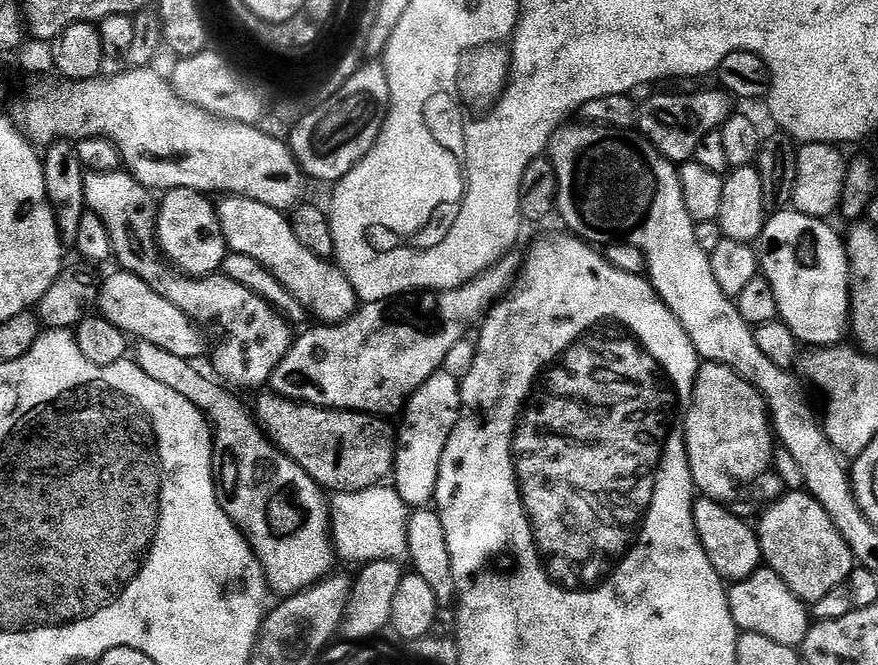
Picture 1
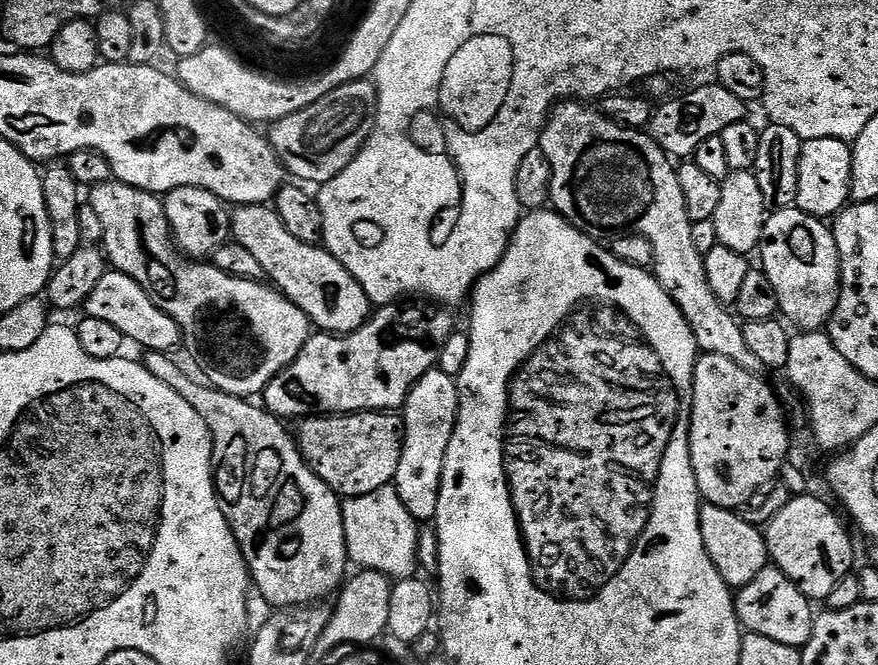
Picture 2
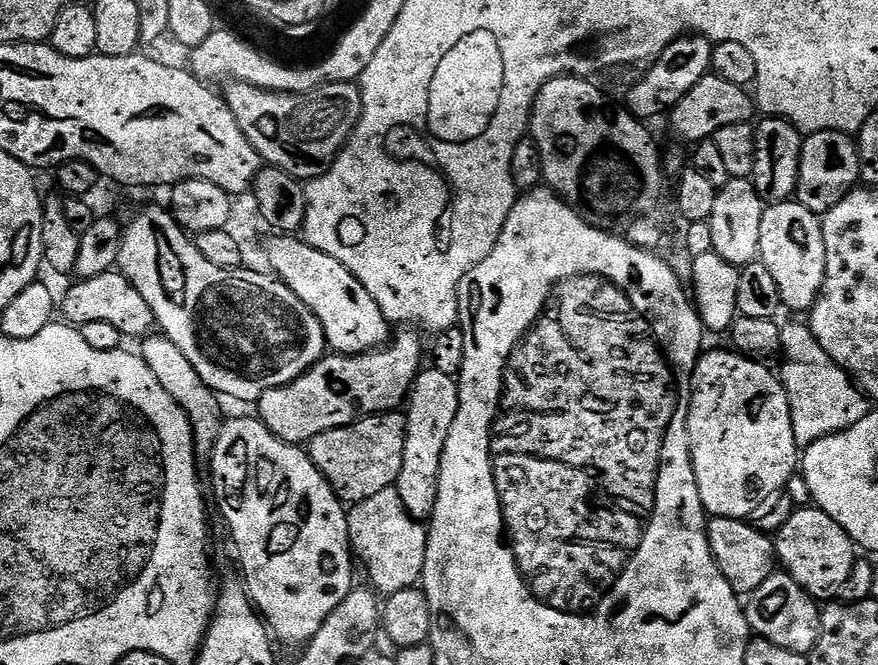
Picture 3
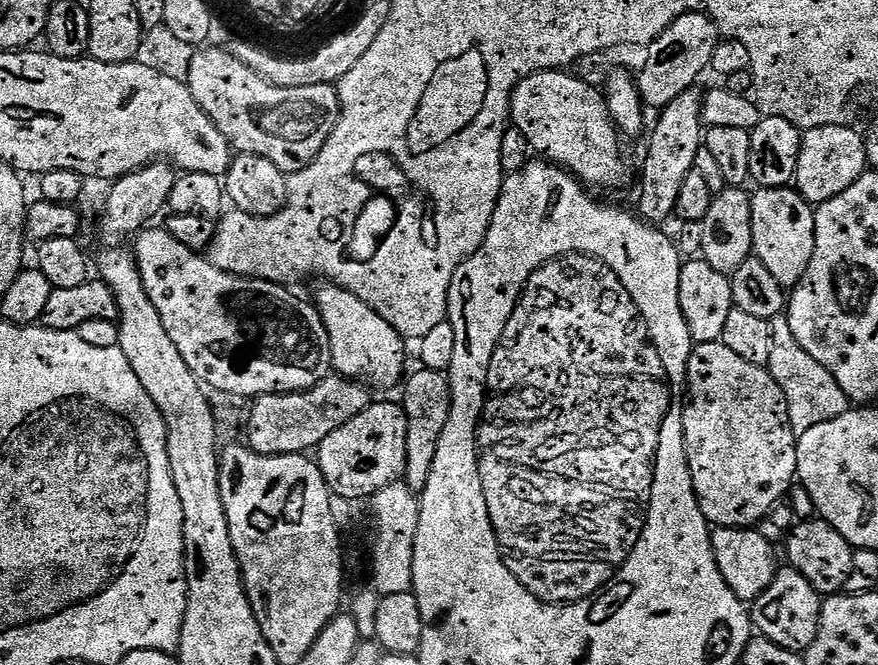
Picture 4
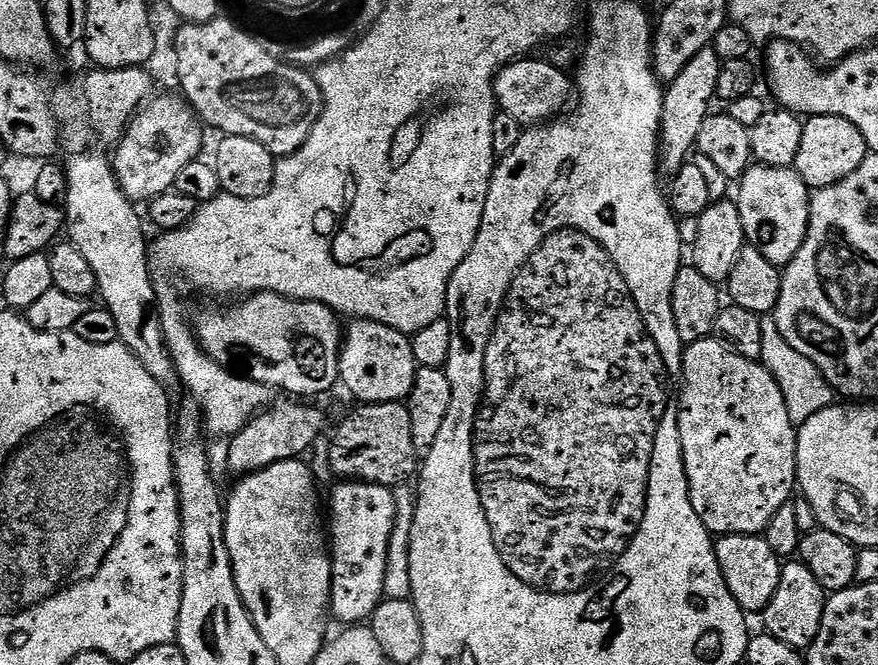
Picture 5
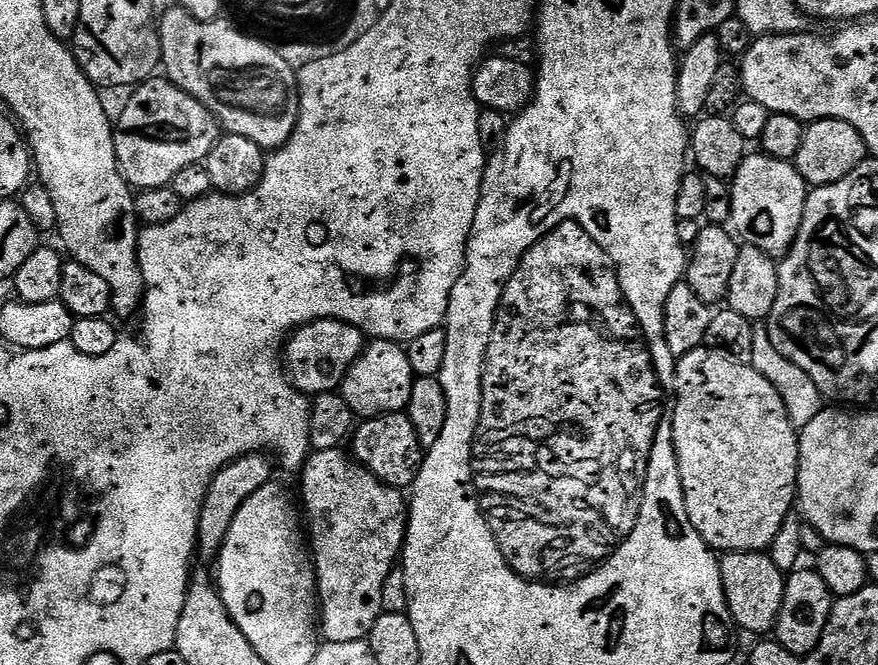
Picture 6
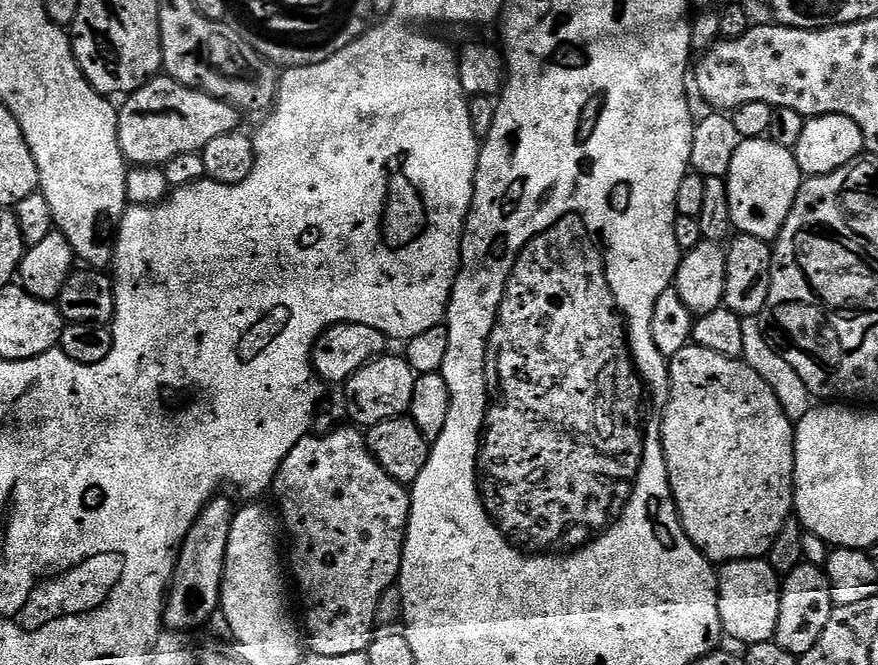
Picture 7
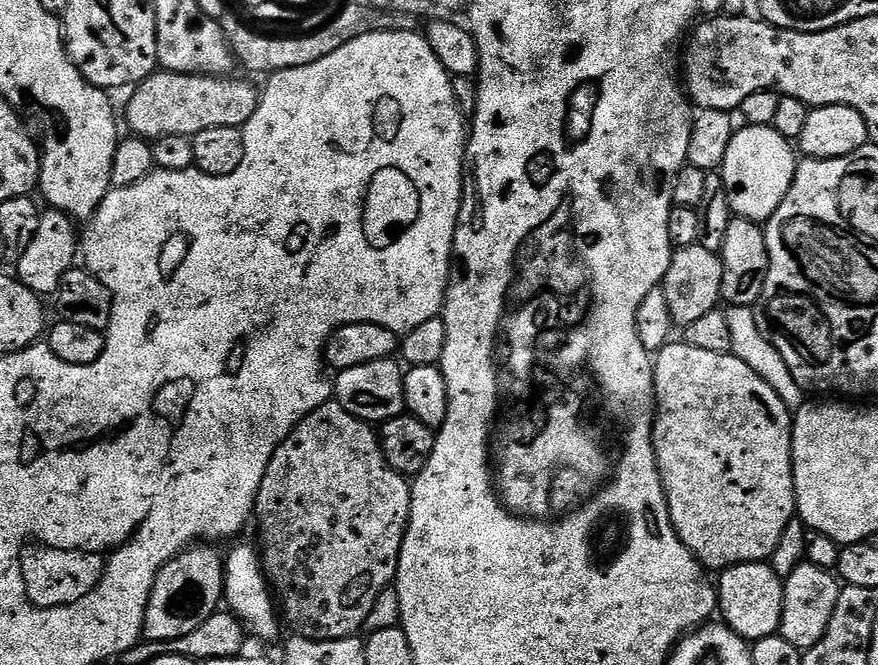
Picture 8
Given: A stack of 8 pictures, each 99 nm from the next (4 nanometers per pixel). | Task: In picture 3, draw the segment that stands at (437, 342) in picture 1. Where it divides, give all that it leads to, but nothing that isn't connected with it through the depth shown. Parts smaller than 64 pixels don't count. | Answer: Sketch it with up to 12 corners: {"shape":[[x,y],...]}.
{"shape":[[415,331],[325,355],[266,390],[258,419],[304,446],[399,409],[422,371]]}

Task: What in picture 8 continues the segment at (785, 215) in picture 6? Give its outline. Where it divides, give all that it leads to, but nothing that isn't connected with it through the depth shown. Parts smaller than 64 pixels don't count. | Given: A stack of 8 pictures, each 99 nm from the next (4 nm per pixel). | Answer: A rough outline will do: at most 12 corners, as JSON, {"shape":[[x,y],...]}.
{"shape":[[771,126],[733,131],[722,165],[733,217],[767,222],[798,156]]}

